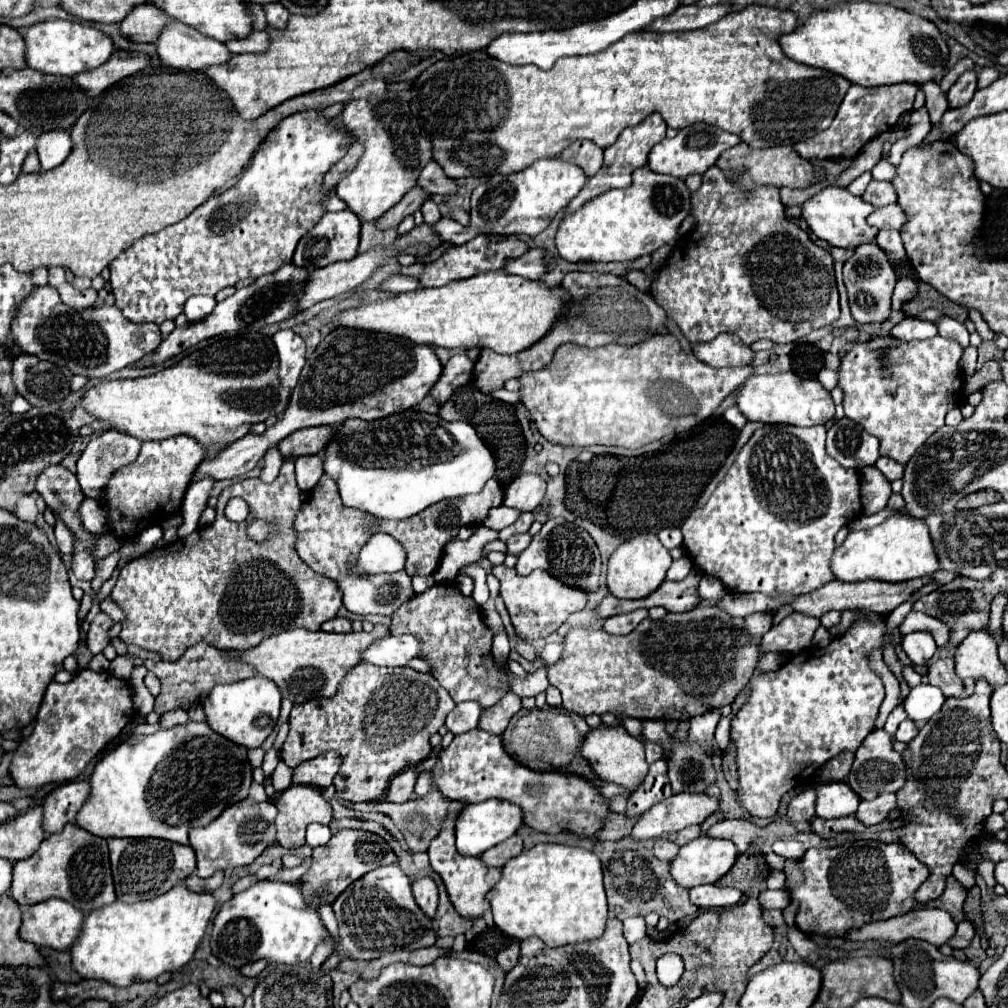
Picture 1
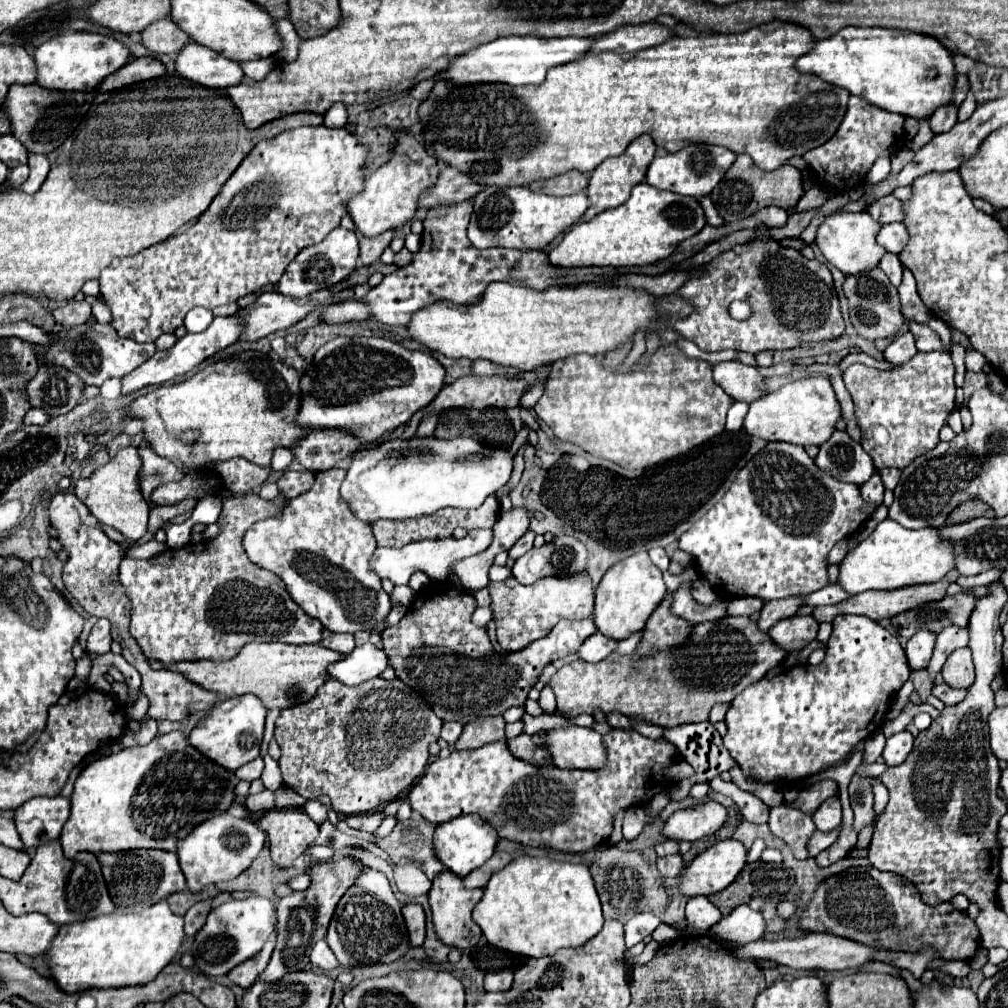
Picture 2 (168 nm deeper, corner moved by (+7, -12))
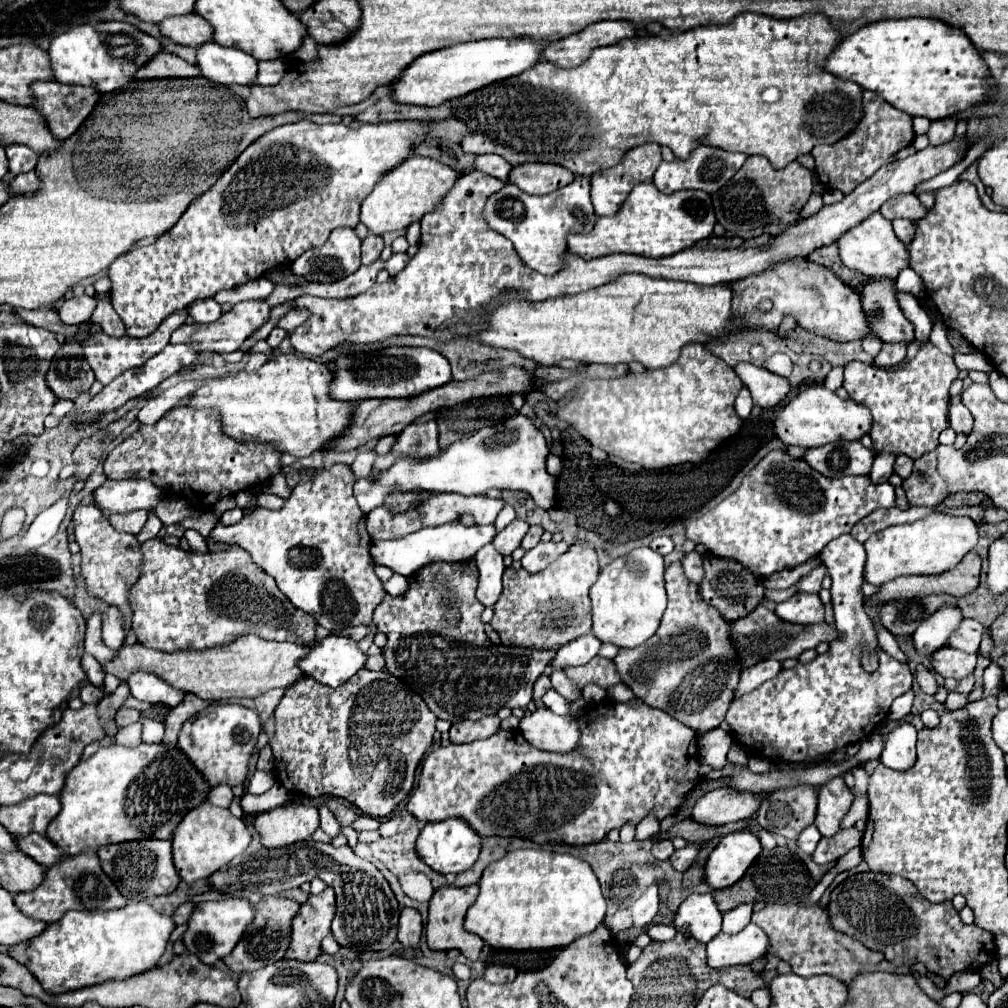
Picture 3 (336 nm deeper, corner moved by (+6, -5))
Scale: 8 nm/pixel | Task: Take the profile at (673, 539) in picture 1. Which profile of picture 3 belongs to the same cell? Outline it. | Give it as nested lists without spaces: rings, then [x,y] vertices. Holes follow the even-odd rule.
[[[659,536],[659,538],[655,538],[651,544],[649,544],[655,552],[659,552],[659,554],[669,554],[671,550],[673,550],[673,542],[671,542],[671,538],[669,536]]]

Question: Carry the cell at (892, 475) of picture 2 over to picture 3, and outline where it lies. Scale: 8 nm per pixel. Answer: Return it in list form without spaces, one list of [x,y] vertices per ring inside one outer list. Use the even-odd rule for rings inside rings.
[[[899,454],[897,462],[895,462],[895,474],[899,474],[901,478],[907,478],[911,474],[911,470],[913,470],[913,458]]]

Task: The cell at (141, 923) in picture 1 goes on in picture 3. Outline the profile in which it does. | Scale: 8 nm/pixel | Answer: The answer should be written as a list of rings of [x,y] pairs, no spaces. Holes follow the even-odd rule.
[[[129,902],[125,908],[119,910],[107,910],[107,912],[77,912],[69,910],[63,914],[59,922],[47,924],[43,934],[35,936],[35,940],[27,942],[27,968],[33,976],[37,976],[39,984],[51,992],[51,994],[63,994],[95,984],[103,984],[107,980],[125,980],[135,974],[143,974],[157,966],[161,954],[165,952],[165,946],[169,942],[169,936],[173,932],[175,924],[169,916],[163,916],[153,910],[147,902]]]

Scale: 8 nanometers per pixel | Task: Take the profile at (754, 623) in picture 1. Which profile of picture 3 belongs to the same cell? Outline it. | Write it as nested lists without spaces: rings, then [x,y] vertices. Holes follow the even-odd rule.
[[[823,564],[817,566],[817,568],[813,568],[807,576],[803,576],[797,582],[799,592],[819,592],[821,590],[821,582],[823,582],[825,576],[827,576],[827,568],[823,568]]]

